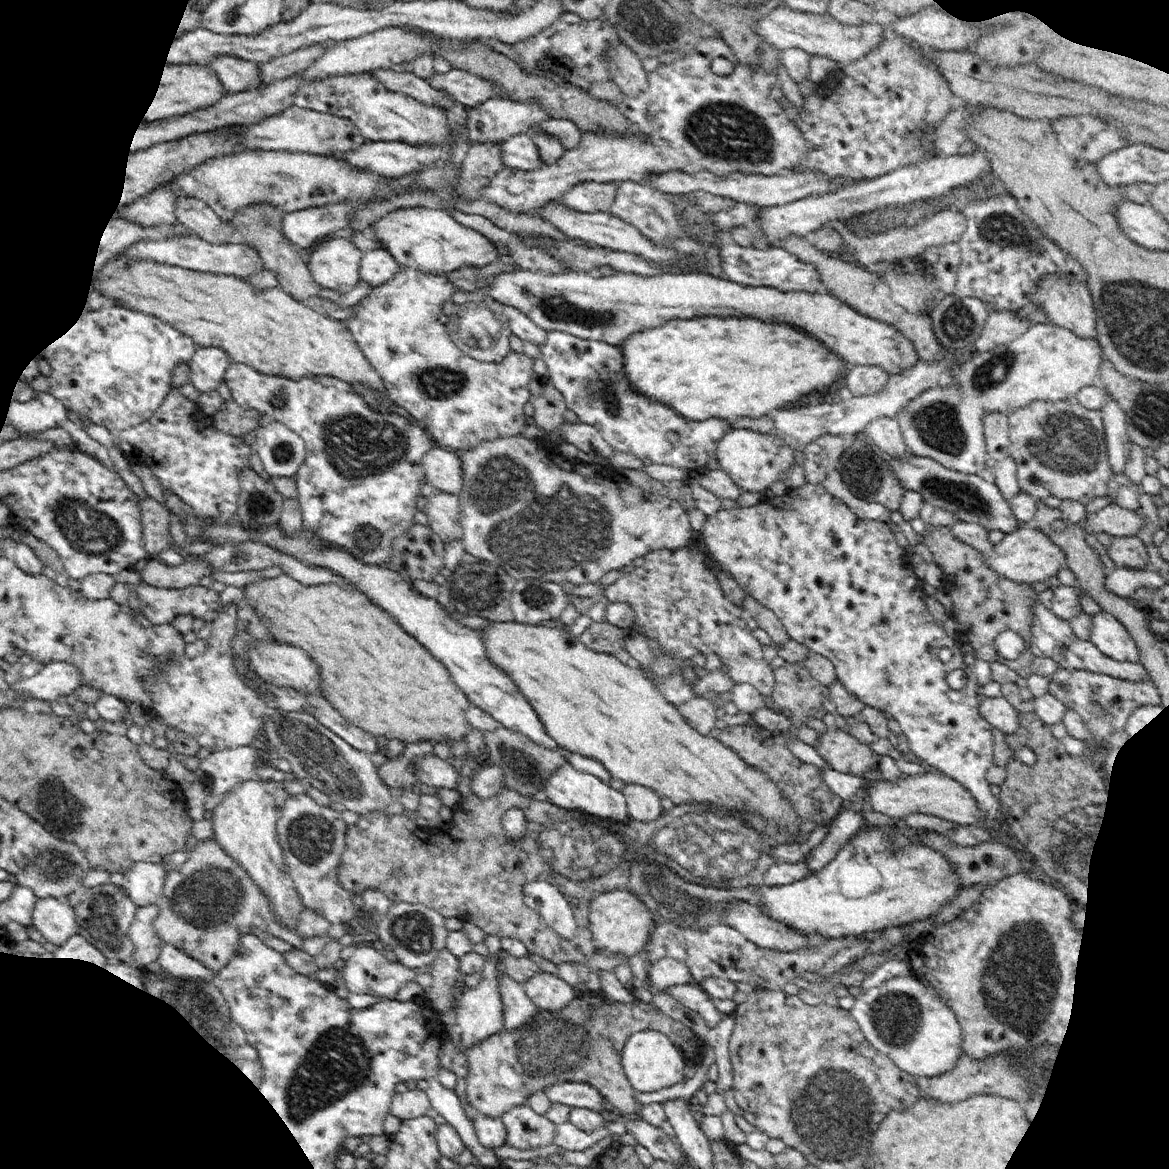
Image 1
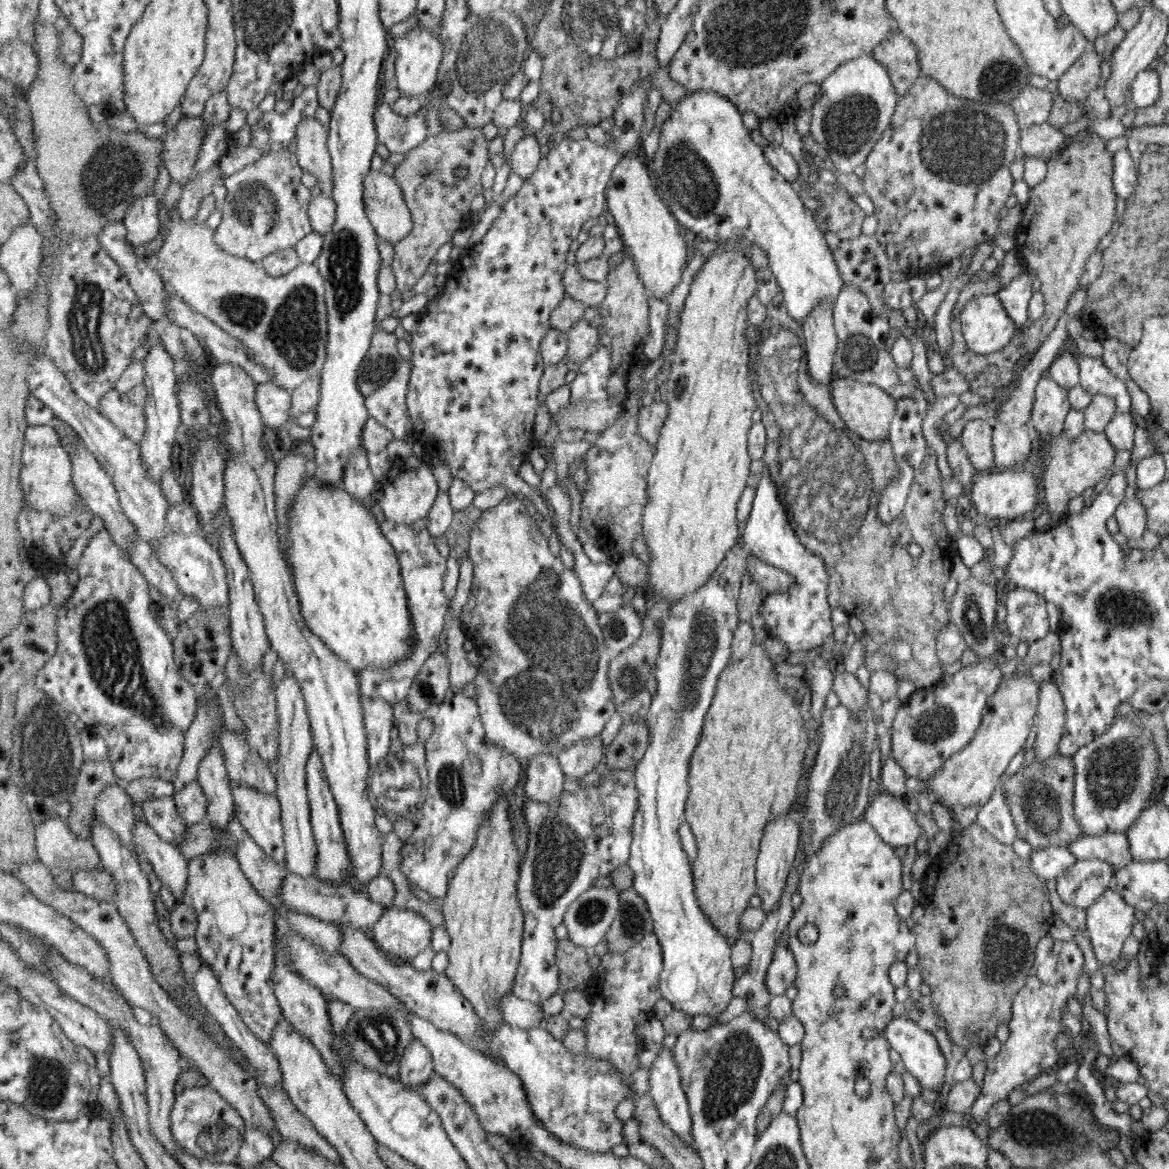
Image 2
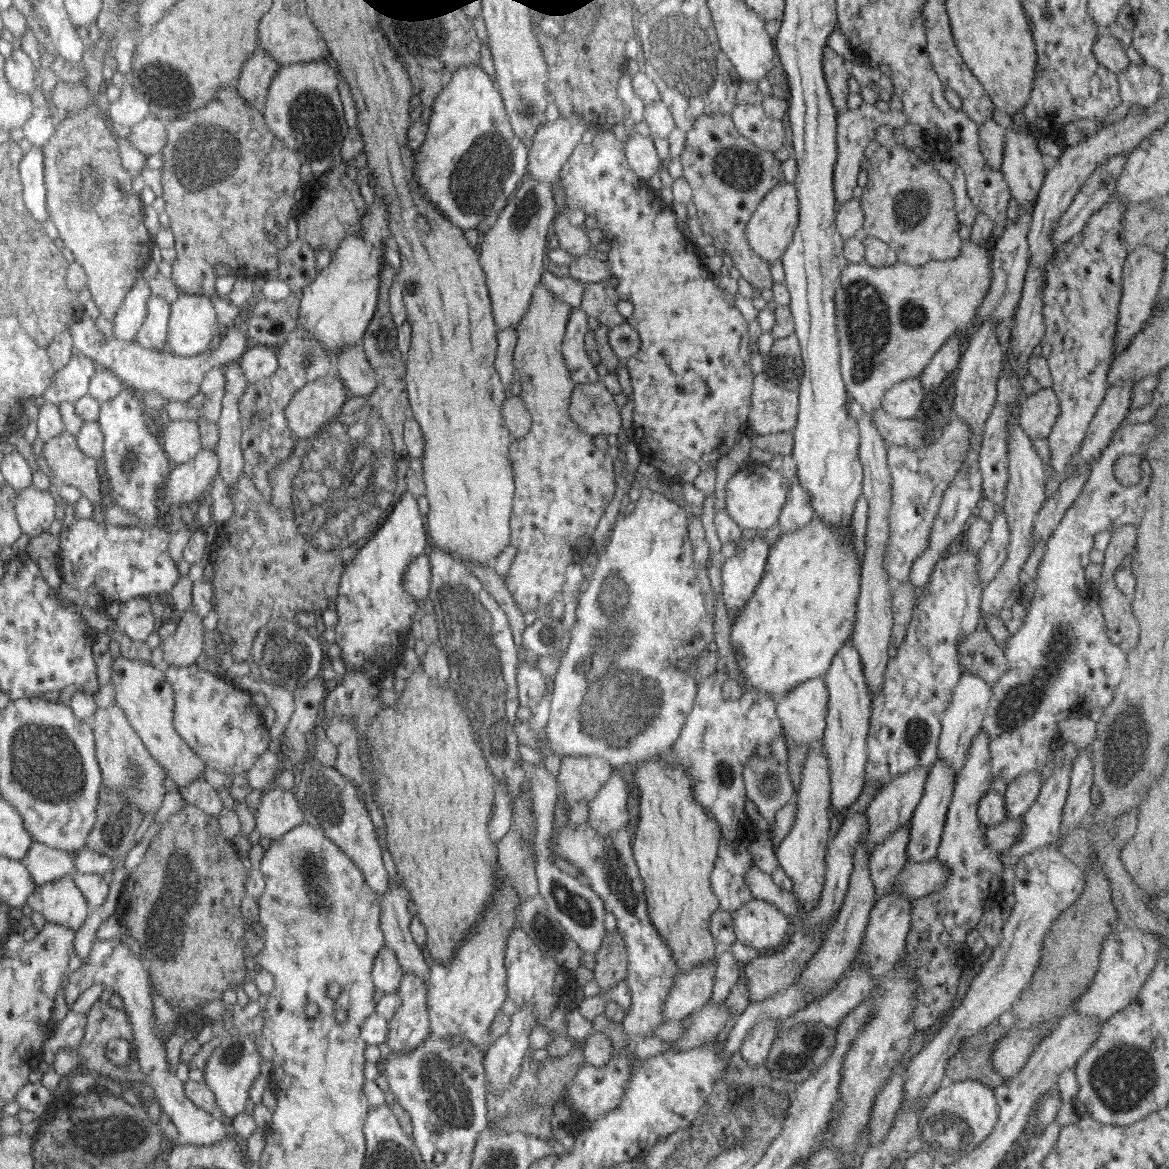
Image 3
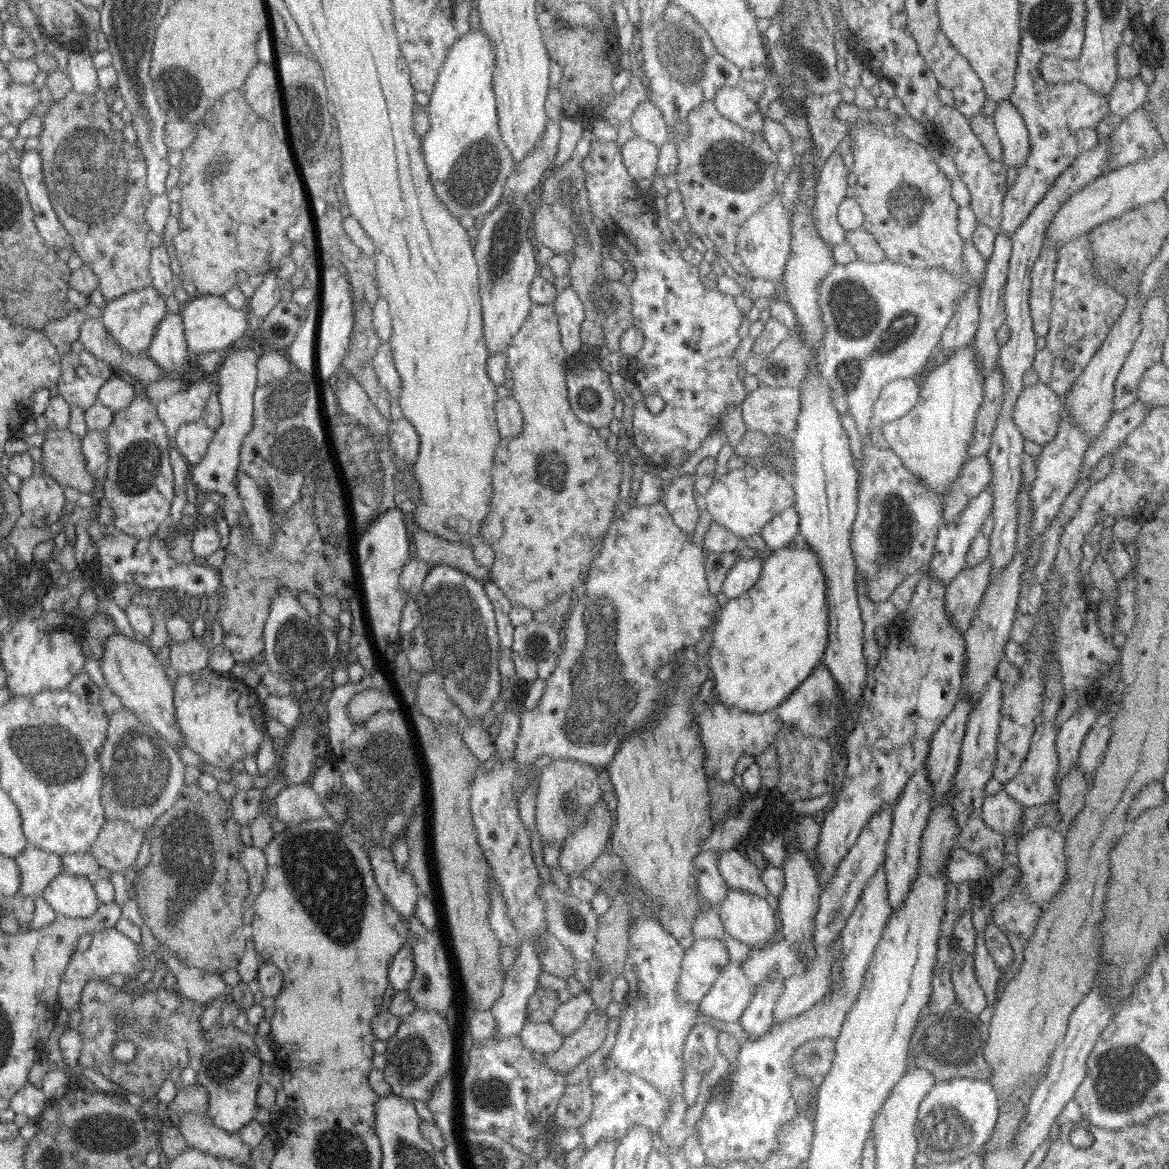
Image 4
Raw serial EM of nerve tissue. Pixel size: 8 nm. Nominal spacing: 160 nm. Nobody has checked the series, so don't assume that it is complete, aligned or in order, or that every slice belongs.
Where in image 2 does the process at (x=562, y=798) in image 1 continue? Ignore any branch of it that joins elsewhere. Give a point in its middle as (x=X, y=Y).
(x=767, y=536)

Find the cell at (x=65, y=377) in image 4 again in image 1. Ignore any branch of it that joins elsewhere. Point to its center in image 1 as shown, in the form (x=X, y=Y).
(x=567, y=1136)

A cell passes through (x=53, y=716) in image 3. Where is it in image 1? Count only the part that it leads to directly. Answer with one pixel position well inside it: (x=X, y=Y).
(x=171, y=958)

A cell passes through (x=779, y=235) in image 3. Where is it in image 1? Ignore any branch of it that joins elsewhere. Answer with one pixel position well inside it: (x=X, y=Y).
(x=1025, y=555)

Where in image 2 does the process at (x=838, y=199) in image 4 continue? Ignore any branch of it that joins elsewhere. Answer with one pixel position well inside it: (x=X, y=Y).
(x=311, y=138)

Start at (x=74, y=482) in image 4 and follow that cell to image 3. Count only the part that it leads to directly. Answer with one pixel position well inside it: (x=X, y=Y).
(x=71, y=466)

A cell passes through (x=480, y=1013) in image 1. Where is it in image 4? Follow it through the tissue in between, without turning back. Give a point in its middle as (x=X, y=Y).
(x=217, y=473)

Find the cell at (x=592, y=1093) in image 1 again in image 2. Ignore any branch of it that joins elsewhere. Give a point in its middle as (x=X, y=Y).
(x=1051, y=406)

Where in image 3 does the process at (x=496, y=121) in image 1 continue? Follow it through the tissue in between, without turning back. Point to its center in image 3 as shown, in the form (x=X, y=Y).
(x=1021, y=794)

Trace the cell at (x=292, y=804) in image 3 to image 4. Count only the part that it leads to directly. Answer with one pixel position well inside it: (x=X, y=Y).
(x=296, y=804)

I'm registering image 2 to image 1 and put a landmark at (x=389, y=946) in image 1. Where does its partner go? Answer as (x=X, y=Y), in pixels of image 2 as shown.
(x=993, y=611)

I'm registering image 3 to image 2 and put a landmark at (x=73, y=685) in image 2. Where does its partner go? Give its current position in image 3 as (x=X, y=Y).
(x=1095, y=685)

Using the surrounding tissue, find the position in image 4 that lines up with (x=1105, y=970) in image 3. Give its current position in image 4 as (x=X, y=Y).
(x=1103, y=970)

